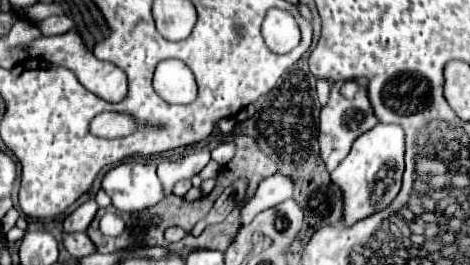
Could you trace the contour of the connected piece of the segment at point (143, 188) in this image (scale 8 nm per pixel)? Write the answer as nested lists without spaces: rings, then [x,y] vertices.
[[[124,162],[110,168],[102,178],[102,190],[120,212],[148,210],[164,198],[154,162]]]

